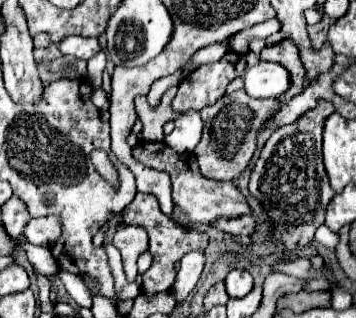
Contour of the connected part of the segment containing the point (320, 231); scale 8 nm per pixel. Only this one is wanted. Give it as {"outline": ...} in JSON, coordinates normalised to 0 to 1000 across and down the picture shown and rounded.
{"outline":[[[899,708],[899,714],[888,720],[885,752],[893,764],[904,764],[904,770],[927,777],[927,783],[938,783],[938,777],[944,777],[944,764],[949,764],[949,739],[944,739],[944,733],[933,733],[916,708]]]}

